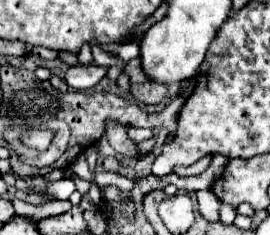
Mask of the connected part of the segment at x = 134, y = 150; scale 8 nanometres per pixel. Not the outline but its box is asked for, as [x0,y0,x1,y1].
[106,121,138,159]

